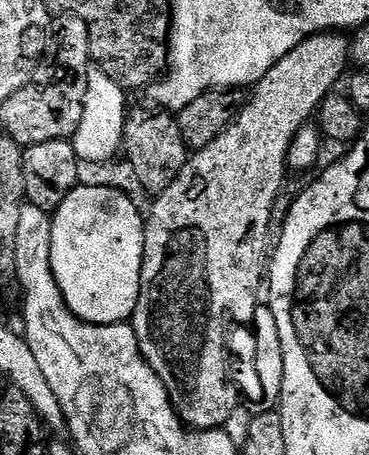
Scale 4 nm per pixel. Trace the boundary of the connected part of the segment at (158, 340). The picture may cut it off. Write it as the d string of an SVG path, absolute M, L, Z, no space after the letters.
M340 31L315 33L314 36L308 37L302 43L298 43L298 47L294 47L294 51L282 55L282 59L278 59L278 63L274 63L274 67L270 67L270 71L266 71L264 78L251 90L252 97L250 93L250 96L245 100L242 108L230 123L230 127L226 127L226 131L222 131L222 135L218 135L218 139L214 139L214 143L210 143L205 149L195 150L182 167L182 171L174 179L174 183L170 183L170 187L166 187L166 191L162 191L153 200L156 202L153 203L152 210L149 213L147 210L144 223L144 262L142 263L142 275L140 276L140 294L138 295L136 310L132 312L130 318L130 324L138 335L138 343L146 363L150 363L150 367L156 372L158 379L162 379L162 383L168 388L172 406L176 408L176 414L180 416L181 421L184 422L187 428L219 429L227 423L231 413L238 406L236 385L228 378L228 337L224 332L228 329L228 321L255 322L256 306L258 304L256 296L262 293L262 282L266 277L266 254L270 249L270 241L268 245L270 211L274 207L278 195L285 188L284 173L286 174L288 169L288 152L292 146L292 140L300 134L301 129L311 122L308 121L311 117L313 120L317 116L320 105L335 90L332 88L339 83L340 76L342 76L342 81L345 74L349 72L349 44L349 38Z

